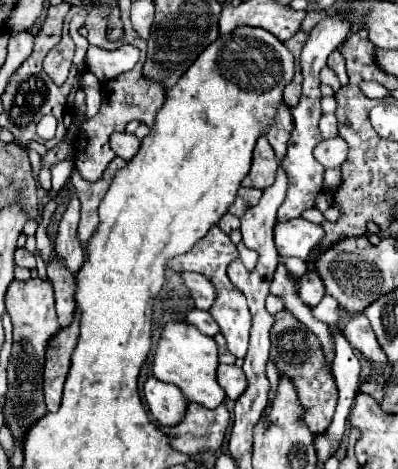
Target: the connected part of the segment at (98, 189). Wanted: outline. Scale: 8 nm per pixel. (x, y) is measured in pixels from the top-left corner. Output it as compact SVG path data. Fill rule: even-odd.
M119 156L113 158L99 182L87 182L87 180L79 178L77 170L71 172L73 190L75 190L75 194L77 194L79 202L81 202L81 222L79 222L79 228L77 228L79 242L85 244L91 238L91 234L97 230L97 222L99 222L97 206L101 204L101 200L103 200L103 196L105 196L105 192L107 192L107 188L111 184L111 178L123 166L125 166L123 158L119 158Z

